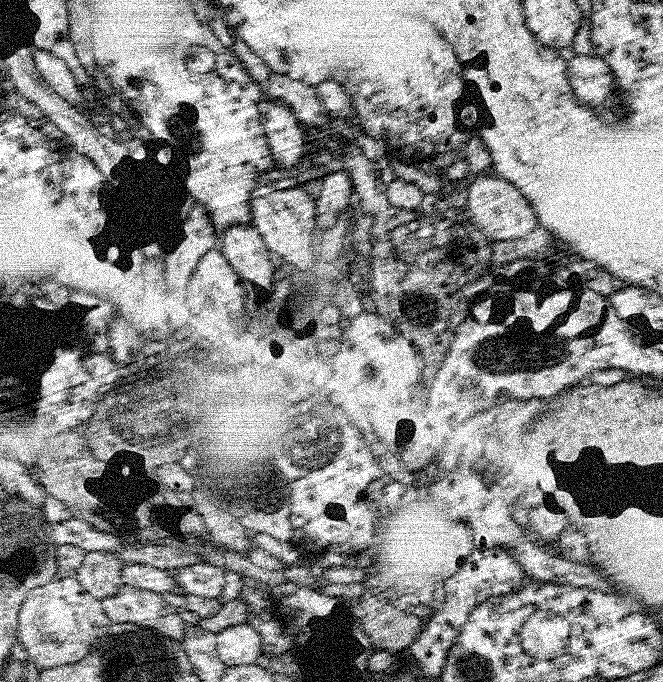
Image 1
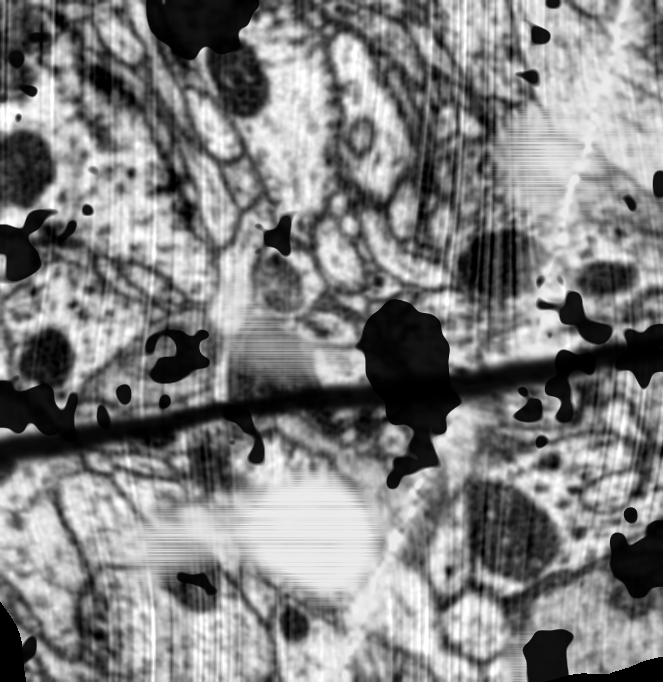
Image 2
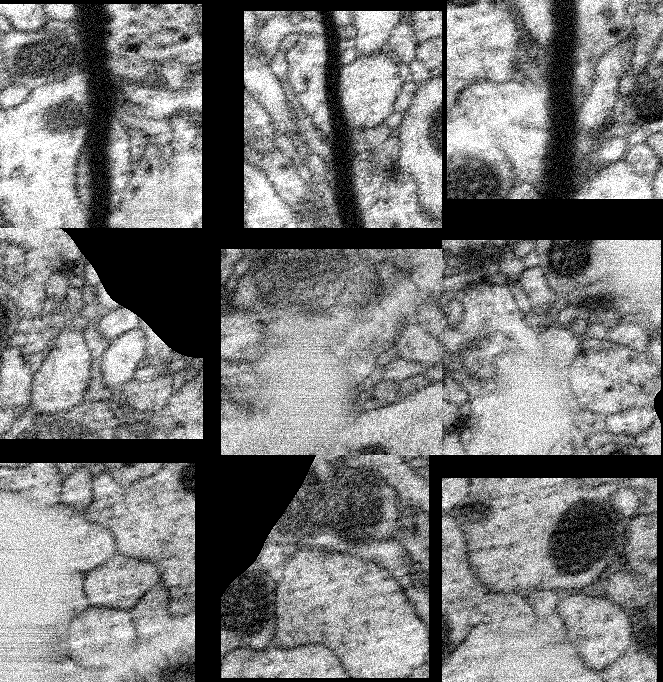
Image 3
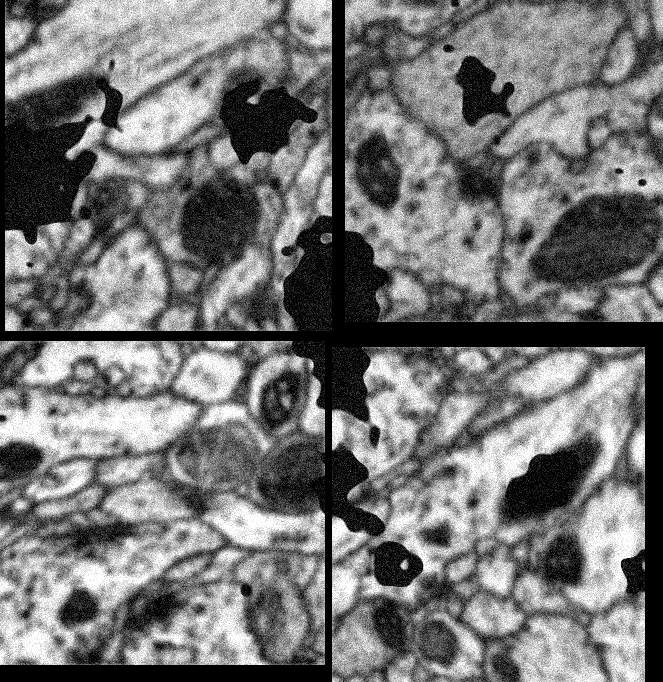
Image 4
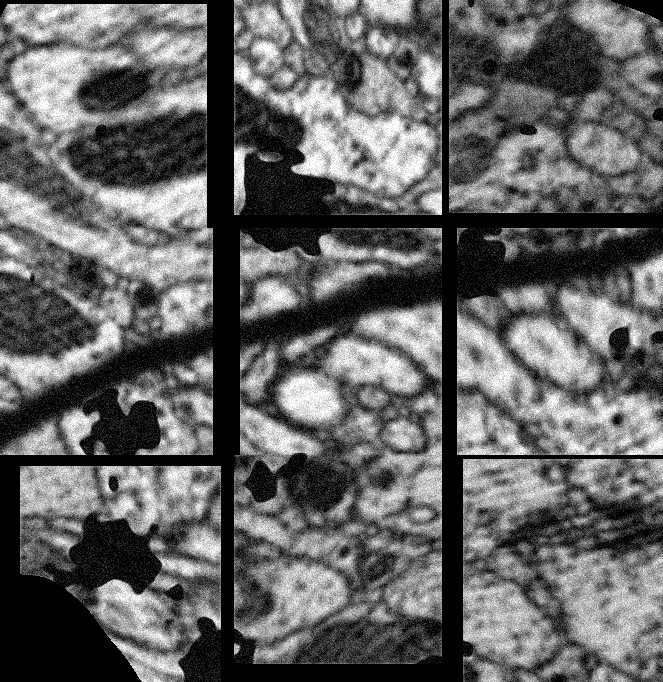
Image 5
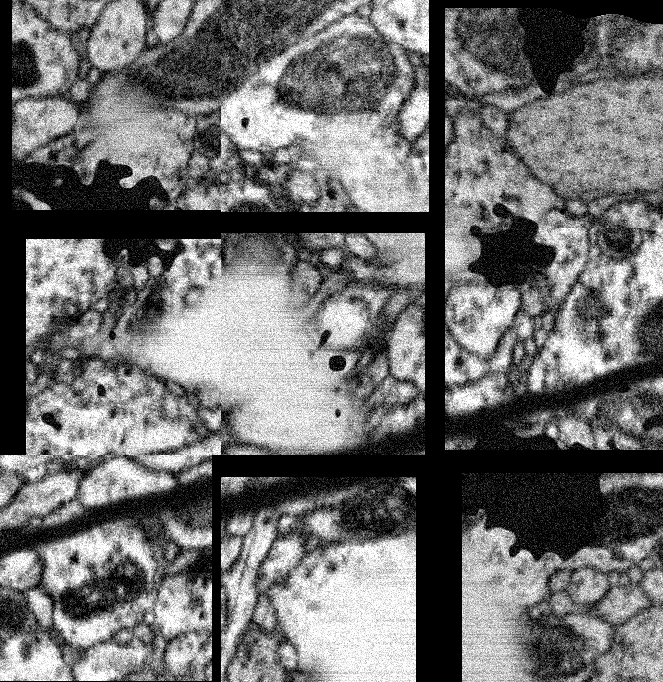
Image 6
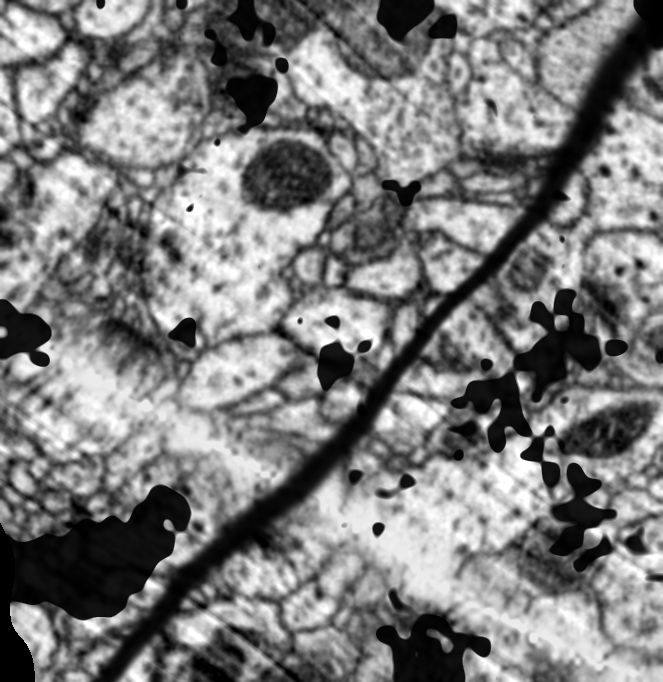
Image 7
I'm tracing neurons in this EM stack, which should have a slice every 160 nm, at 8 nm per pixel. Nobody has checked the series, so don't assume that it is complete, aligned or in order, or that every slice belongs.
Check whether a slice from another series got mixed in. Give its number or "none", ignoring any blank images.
3

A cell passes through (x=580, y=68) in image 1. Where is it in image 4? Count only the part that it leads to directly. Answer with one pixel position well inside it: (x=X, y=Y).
(x=12, y=35)

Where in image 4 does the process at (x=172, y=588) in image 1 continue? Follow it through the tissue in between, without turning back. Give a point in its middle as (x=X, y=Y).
(x=400, y=678)

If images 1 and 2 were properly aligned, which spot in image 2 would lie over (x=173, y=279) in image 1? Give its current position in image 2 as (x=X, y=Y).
(x=241, y=237)

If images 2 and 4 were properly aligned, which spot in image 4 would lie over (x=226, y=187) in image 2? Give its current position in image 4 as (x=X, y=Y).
(x=96, y=489)

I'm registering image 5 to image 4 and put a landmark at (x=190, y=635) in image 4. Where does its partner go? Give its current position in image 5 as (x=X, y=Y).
(x=543, y=181)

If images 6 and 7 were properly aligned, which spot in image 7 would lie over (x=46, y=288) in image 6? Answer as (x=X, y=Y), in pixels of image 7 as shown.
(x=49, y=257)

